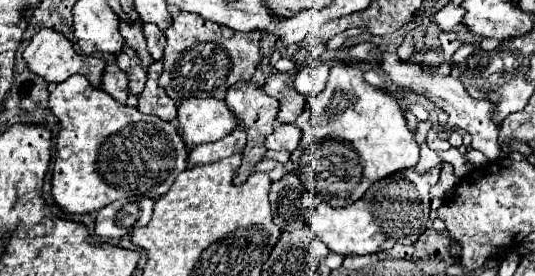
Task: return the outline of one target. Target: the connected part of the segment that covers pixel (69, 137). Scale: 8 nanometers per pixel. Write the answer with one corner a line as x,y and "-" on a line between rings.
81,75
69,77
67,81
59,83
59,85
51,91
51,95
49,95
49,109
51,109
51,113
57,117
57,123
59,123
57,155
55,155
53,179
51,179
51,183
53,183
51,195
53,195
53,199
55,199
55,203
57,203
57,207
61,207
65,213
93,213
93,211
99,211
99,209
103,209
105,205
109,205
109,203
113,203
113,201
117,201
117,199
131,199
131,201
133,201
133,199
143,199
143,197
147,197
147,199
157,199
157,197
165,195
165,193
169,191
171,183
175,181
175,177
177,177
181,171
187,169
187,147
185,147
185,143
181,141
181,137
179,137
179,133
177,133
177,129
175,129
173,123
161,121
161,119
157,119
155,115
143,115
143,113
139,113
139,111
133,109
133,107
119,105
119,103
117,103
111,95
107,95
103,89
91,87
89,81
87,81
85,77
81,77

